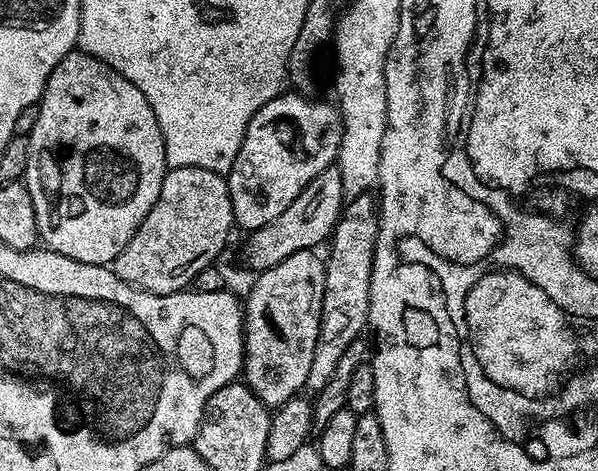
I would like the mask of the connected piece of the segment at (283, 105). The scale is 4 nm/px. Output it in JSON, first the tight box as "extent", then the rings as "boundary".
{"extent":[226,93,344,233],"boundary":[[[285,93],[274,97],[274,101],[266,101],[266,105],[254,113],[246,129],[242,149],[238,149],[238,157],[234,157],[234,165],[226,176],[236,218],[235,226],[239,230],[241,227],[244,233],[251,233],[262,229],[262,225],[270,225],[270,221],[279,217],[289,207],[290,201],[294,201],[294,197],[298,197],[298,193],[302,193],[302,189],[310,185],[318,173],[322,173],[322,169],[335,164],[336,154],[342,145],[344,119],[335,102],[323,103],[322,100],[299,93]]]}

